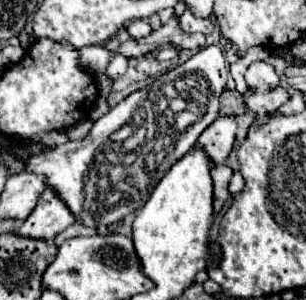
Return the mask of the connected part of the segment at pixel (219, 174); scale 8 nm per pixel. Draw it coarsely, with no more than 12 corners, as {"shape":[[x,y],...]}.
{"shape":[[217,165],[211,171],[215,185],[215,213],[229,197],[233,169]]}

